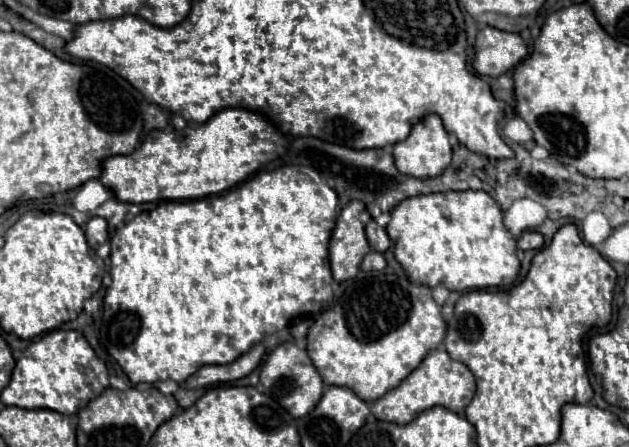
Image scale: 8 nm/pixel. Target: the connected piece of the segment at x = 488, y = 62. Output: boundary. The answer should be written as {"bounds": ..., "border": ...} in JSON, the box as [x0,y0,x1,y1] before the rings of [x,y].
{"bounds":[473,26,527,78],"border":[[[485,26],[477,34],[473,68],[481,76],[497,78],[523,62],[527,52],[527,44],[519,34]]]}

